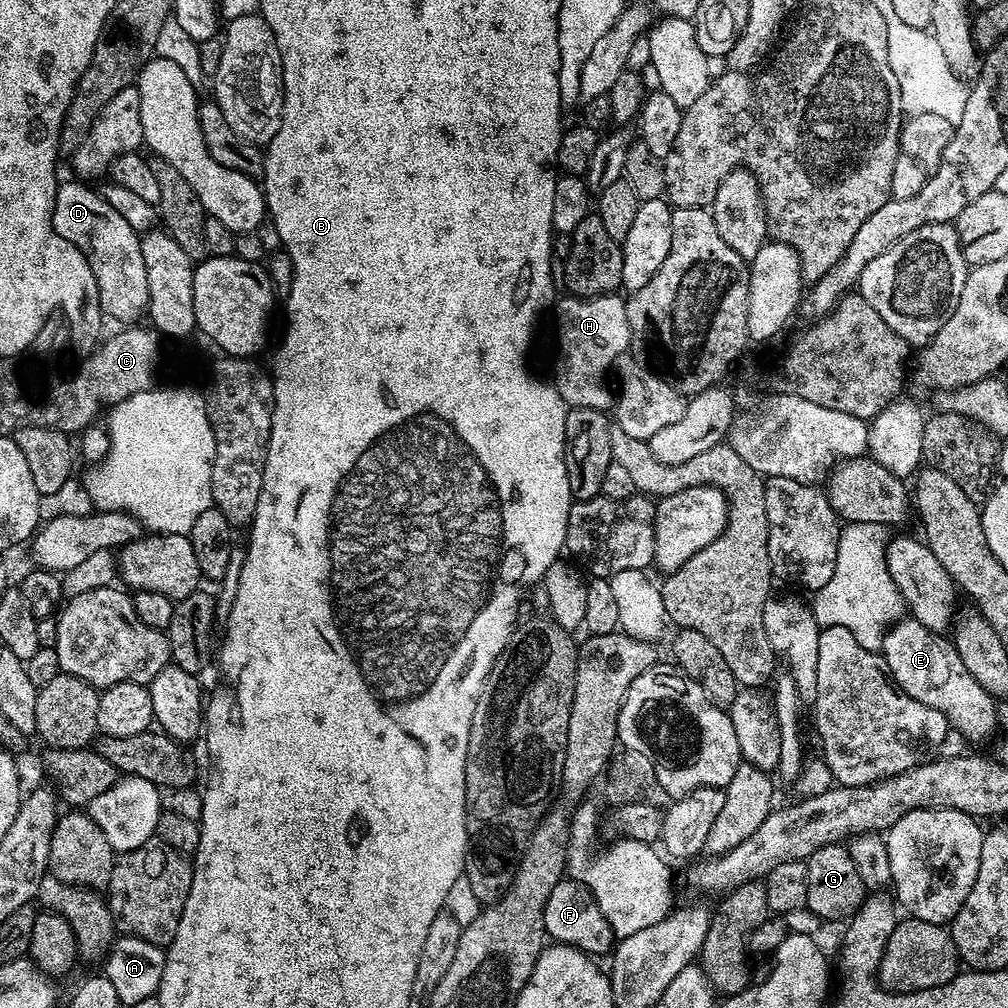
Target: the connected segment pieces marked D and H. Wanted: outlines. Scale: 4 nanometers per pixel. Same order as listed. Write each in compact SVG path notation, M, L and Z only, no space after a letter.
M76 182L80 184L64 184L61 183L56 189L56 197L52 203L52 229L58 234L62 234L62 238L66 238L66 242L70 242L74 246L78 246L78 250L82 250L82 254L88 257L88 265L94 274L94 282L98 286L98 298L100 299L100 310L105 317L108 316L112 320L128 320L124 322L136 322L139 316L145 315L148 306L148 287L146 286L146 262L142 262L142 250L140 249L140 236L130 226L130 222L126 222L126 218L122 218L122 214L118 214L118 210L114 210L114 206L110 206L99 191L96 192L92 188L87 188L87 183Z
M568 294L565 297L560 305L555 305L556 344L560 347L555 387L560 389L565 405L611 409L614 404L614 380L608 375L614 372L614 365L625 355L623 352L628 344L633 343L630 322L626 318L626 303L623 299L619 300L616 294L583 298Z

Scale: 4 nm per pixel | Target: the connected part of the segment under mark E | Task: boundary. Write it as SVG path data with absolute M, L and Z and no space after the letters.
M901 618L884 633L882 655L897 686L918 702L942 713L949 725L955 731L957 728L970 743L980 744L991 738L992 731L997 731L997 701L974 682L974 674L966 670L955 644L947 635L926 630L917 620Z

